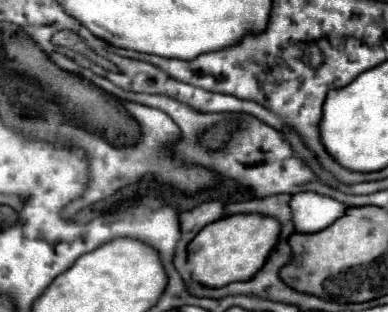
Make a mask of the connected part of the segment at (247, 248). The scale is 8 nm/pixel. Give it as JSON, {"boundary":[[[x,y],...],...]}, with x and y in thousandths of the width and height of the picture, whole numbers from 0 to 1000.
{"boundary":[[[613,686],[582,692],[562,712],[536,718],[485,788],[490,865],[500,891],[531,917],[567,923],[613,897],[644,897],[655,872],[665,872],[691,833],[696,808],[716,788],[722,718],[706,692],[665,692],[665,686]]]}

